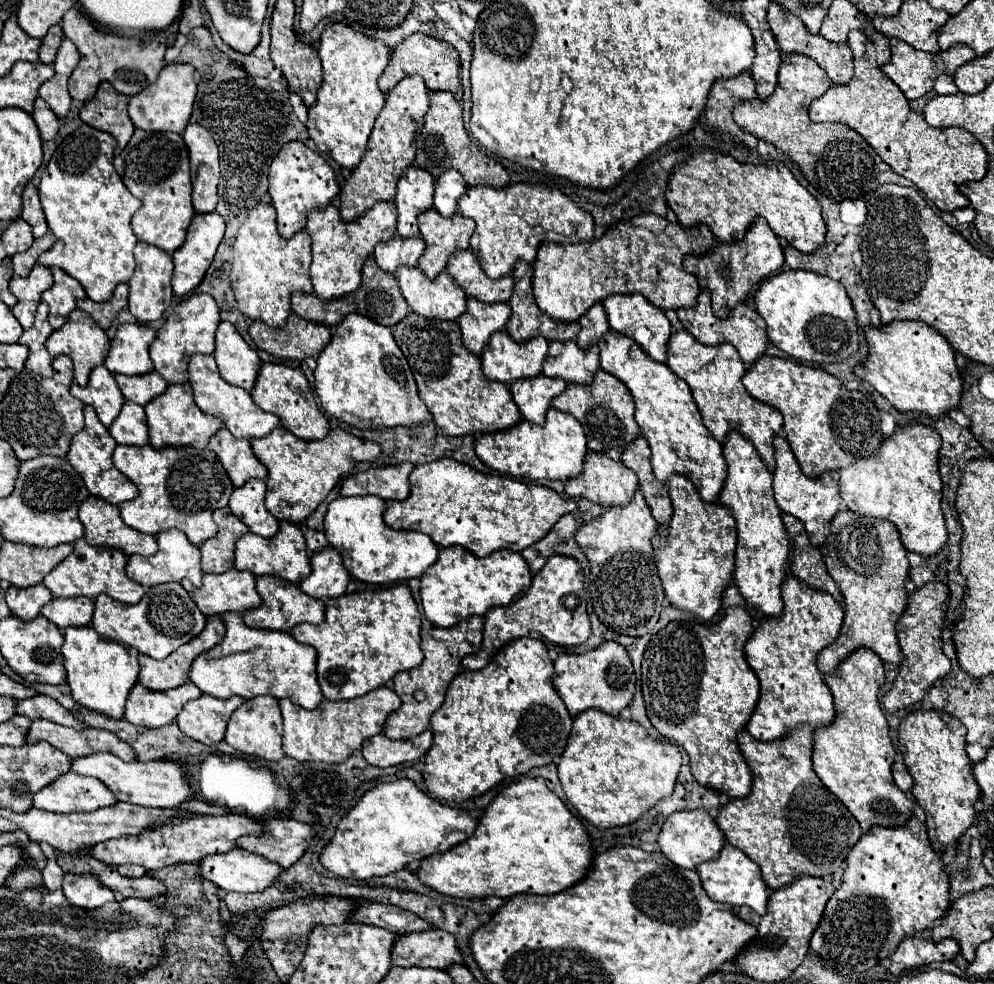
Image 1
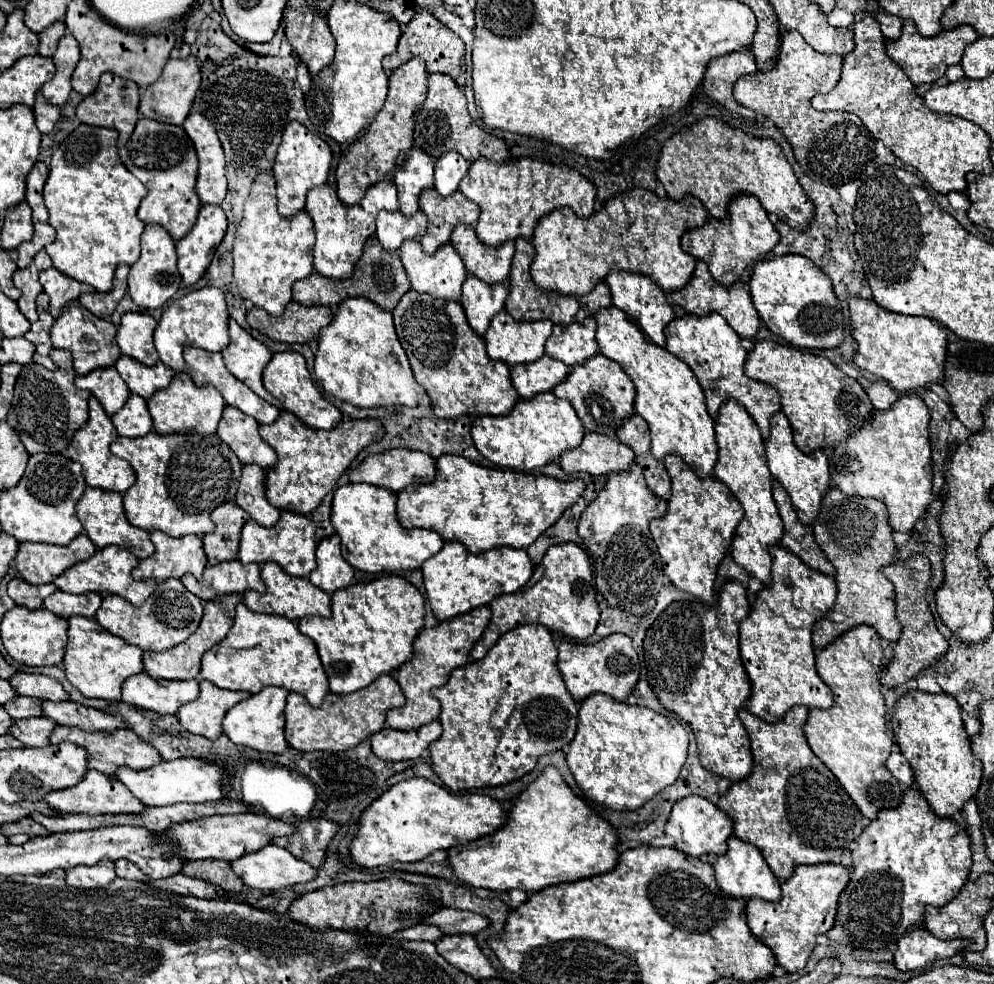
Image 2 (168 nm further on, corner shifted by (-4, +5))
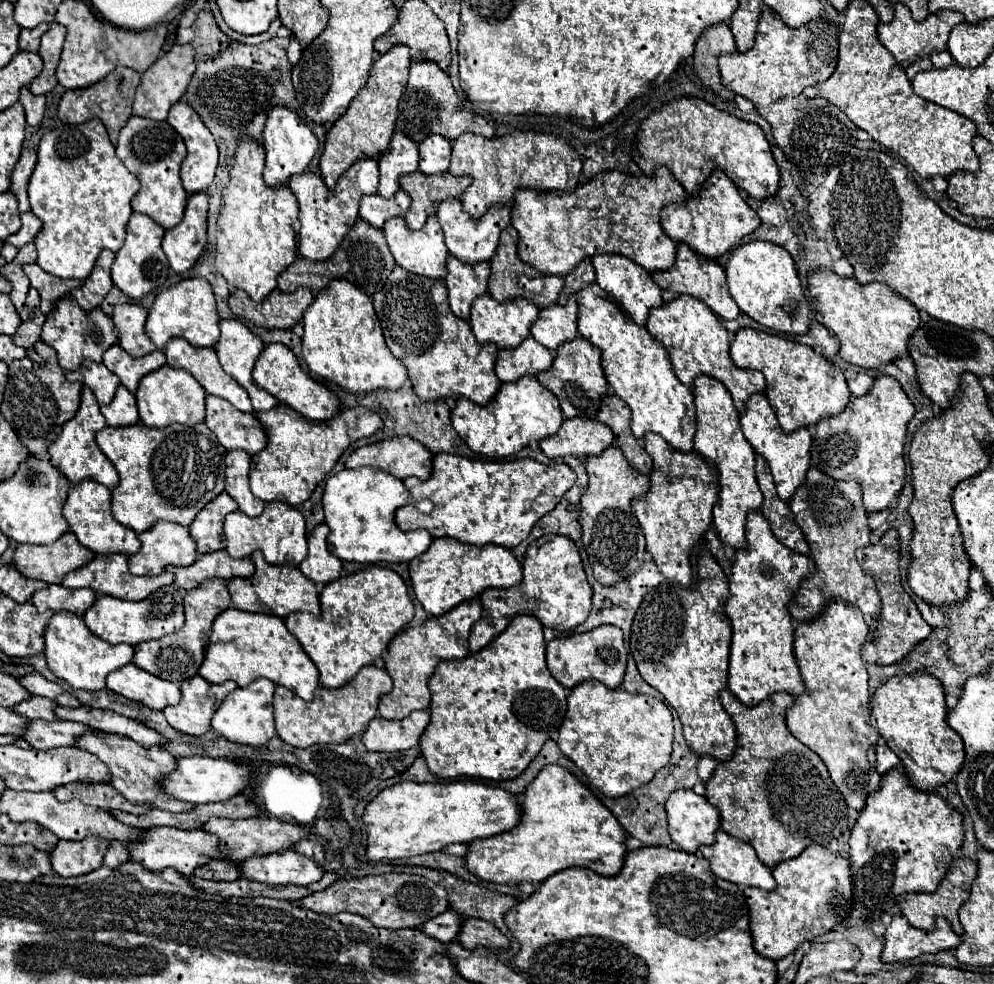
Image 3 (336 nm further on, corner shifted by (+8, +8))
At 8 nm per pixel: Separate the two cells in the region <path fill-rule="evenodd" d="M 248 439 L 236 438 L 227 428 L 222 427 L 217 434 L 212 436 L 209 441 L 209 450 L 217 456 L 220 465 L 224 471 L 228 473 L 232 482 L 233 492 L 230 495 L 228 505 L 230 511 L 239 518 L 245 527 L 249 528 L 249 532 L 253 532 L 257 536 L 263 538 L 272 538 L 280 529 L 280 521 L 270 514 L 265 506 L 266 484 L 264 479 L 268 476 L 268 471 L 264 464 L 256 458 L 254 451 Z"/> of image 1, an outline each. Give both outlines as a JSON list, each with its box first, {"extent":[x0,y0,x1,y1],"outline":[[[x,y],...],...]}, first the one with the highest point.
[{"extent":[209,427,268,489],"outline":[[[222,427],[209,441],[209,450],[217,456],[220,465],[228,473],[233,489],[241,488],[250,479],[264,481],[268,471],[256,458],[248,439],[236,438]]]},{"extent":[227,479,280,538],"outline":[[[250,479],[243,487],[233,489],[227,506],[249,528],[249,532],[272,538],[280,529],[280,521],[266,509],[265,494],[265,482]]]}]

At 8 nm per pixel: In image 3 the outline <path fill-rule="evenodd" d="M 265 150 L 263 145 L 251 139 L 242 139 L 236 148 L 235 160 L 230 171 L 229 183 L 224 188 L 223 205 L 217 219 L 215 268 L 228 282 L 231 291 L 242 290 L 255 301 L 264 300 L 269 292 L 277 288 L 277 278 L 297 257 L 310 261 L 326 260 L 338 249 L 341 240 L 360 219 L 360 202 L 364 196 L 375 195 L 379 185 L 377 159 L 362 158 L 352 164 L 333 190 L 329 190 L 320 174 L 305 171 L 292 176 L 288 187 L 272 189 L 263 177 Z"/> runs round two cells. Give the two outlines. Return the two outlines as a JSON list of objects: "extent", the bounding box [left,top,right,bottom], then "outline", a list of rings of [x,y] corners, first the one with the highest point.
[{"extent":[215,139,302,301],"outline":[[[242,139],[236,148],[235,160],[230,171],[229,183],[224,188],[223,205],[217,219],[215,268],[228,282],[231,291],[242,290],[255,301],[264,300],[269,292],[277,288],[277,278],[288,265],[299,257],[297,240],[302,226],[296,197],[290,187],[272,189],[266,185],[263,177],[265,150],[263,145],[251,139]]]},{"extent":[288,158,379,261],"outline":[[[362,158],[352,164],[333,190],[329,190],[320,174],[305,171],[303,174],[292,176],[288,187],[296,197],[299,207],[301,227],[297,240],[299,257],[310,261],[326,260],[338,249],[341,240],[360,219],[360,202],[364,196],[375,195],[378,192],[379,167],[377,159]]]}]

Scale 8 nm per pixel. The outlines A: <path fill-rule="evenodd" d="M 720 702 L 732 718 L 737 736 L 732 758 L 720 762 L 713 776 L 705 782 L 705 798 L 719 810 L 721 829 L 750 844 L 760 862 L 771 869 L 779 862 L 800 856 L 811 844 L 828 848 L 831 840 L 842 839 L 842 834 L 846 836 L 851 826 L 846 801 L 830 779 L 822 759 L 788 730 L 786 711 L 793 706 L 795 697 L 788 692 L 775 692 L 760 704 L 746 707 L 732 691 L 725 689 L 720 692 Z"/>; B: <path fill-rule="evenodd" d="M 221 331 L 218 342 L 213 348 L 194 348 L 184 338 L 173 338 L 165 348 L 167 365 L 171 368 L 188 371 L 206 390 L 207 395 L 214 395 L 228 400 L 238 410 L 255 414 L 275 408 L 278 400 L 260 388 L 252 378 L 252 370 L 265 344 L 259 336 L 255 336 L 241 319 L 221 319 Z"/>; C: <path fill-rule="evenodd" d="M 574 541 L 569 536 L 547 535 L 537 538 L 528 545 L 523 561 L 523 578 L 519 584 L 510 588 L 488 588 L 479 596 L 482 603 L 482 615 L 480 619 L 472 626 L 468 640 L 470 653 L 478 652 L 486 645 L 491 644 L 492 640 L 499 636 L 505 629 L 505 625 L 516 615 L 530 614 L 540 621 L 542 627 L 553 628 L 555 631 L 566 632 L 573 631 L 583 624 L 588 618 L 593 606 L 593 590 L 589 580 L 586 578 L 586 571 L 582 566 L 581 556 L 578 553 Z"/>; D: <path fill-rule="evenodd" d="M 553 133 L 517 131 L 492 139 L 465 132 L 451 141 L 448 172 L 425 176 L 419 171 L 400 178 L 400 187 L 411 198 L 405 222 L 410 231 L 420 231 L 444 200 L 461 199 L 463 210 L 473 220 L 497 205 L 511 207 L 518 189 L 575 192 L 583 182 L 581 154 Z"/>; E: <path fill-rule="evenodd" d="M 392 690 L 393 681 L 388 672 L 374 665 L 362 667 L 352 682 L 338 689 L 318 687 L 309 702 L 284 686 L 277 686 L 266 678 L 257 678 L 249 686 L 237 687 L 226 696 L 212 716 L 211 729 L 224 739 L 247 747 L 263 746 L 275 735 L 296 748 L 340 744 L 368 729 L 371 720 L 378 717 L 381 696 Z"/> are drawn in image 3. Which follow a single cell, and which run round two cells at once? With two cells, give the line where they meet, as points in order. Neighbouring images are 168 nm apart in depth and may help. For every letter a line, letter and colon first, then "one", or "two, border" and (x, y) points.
A: one
B: two, border (215, 347), (214, 350), (219, 364), (245, 390), (251, 406), (255, 410)
C: one
D: two, border (449, 171), (456, 177), (467, 175), (470, 179), (461, 198)
E: two, border (275, 685), (272, 697), (272, 714), (277, 734)

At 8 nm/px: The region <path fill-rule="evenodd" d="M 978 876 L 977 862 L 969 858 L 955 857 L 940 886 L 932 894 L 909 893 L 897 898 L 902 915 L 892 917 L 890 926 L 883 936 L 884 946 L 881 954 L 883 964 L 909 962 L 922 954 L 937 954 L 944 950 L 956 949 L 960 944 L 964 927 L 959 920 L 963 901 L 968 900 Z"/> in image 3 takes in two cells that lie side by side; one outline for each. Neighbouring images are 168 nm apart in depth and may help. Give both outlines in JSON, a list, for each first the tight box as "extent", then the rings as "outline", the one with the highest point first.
[{"extent":[897,857,978,935],"outline":[[[955,857],[951,868],[934,893],[929,895],[926,893],[903,894],[897,898],[897,904],[902,911],[902,915],[905,916],[905,919],[908,919],[908,923],[913,928],[931,931],[937,928],[937,919],[941,918],[950,923],[956,934],[963,935],[964,927],[959,920],[959,911],[963,901],[969,899],[976,876],[978,876],[977,862],[973,862],[969,858]]]},{"extent":[882,915,961,963],"outline":[[[904,915],[894,916],[883,936],[882,963],[909,962],[922,954],[956,949],[961,940],[946,919],[937,919],[937,928],[927,931],[913,928]]]}]

